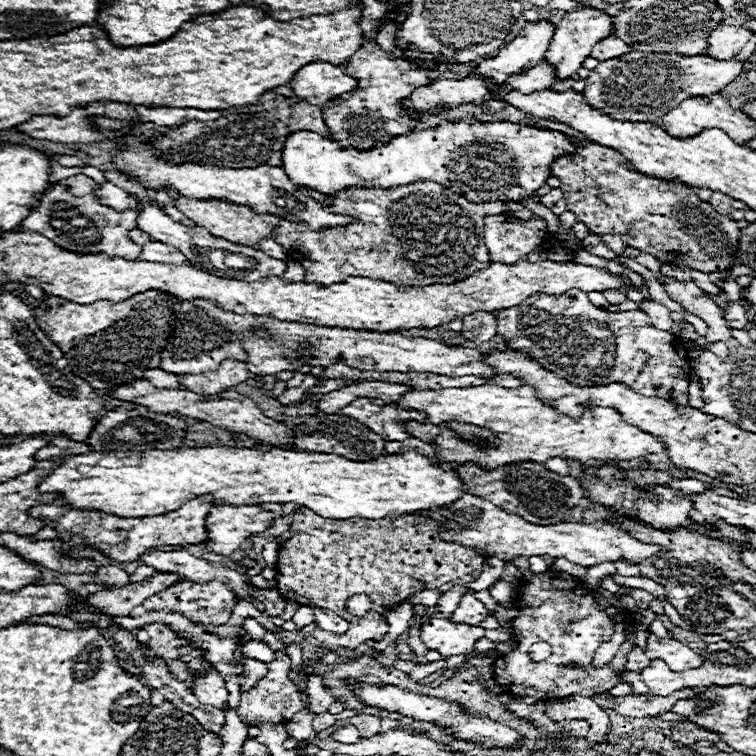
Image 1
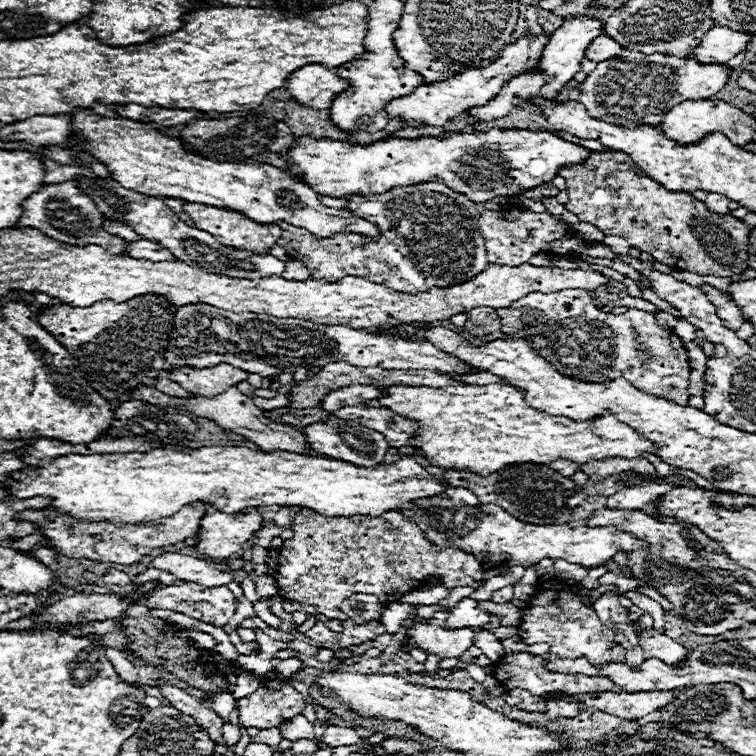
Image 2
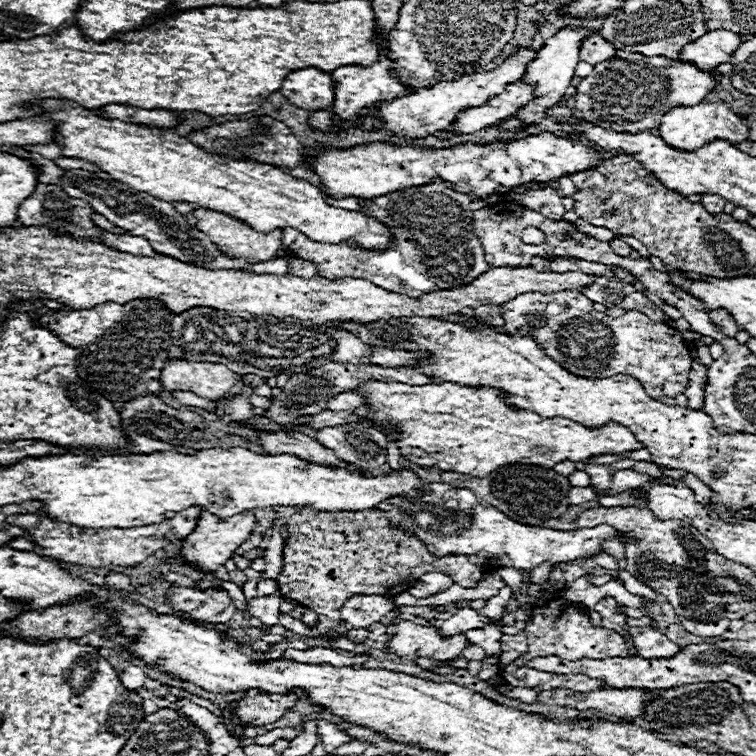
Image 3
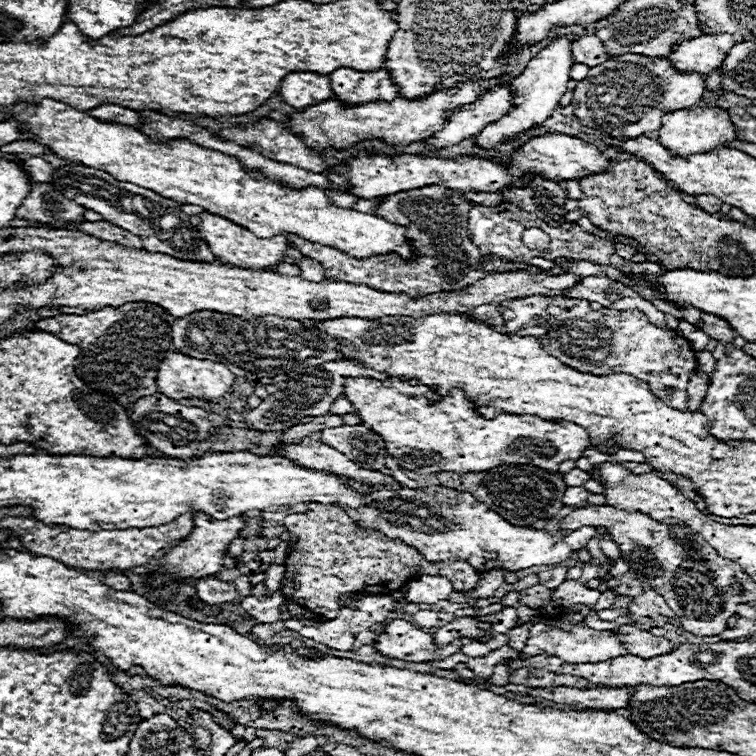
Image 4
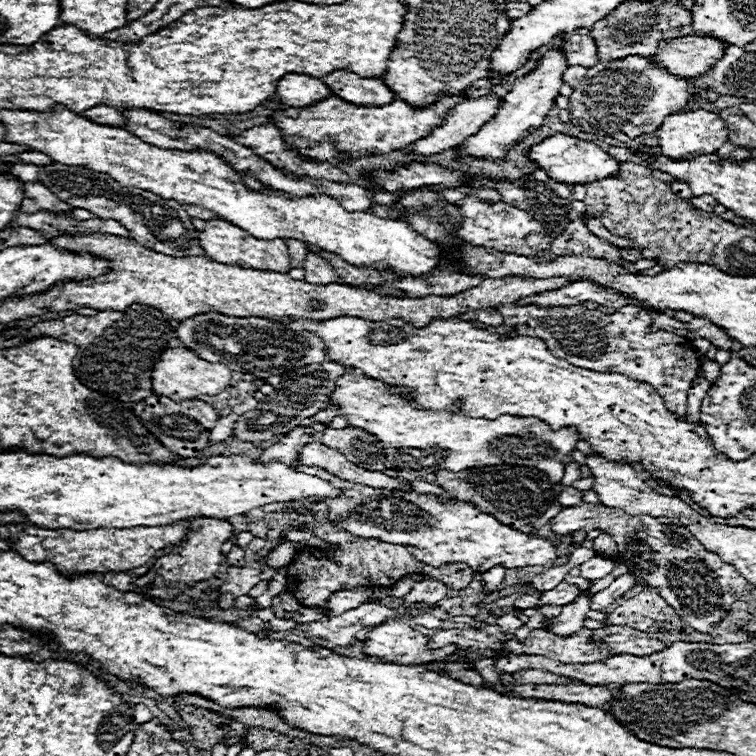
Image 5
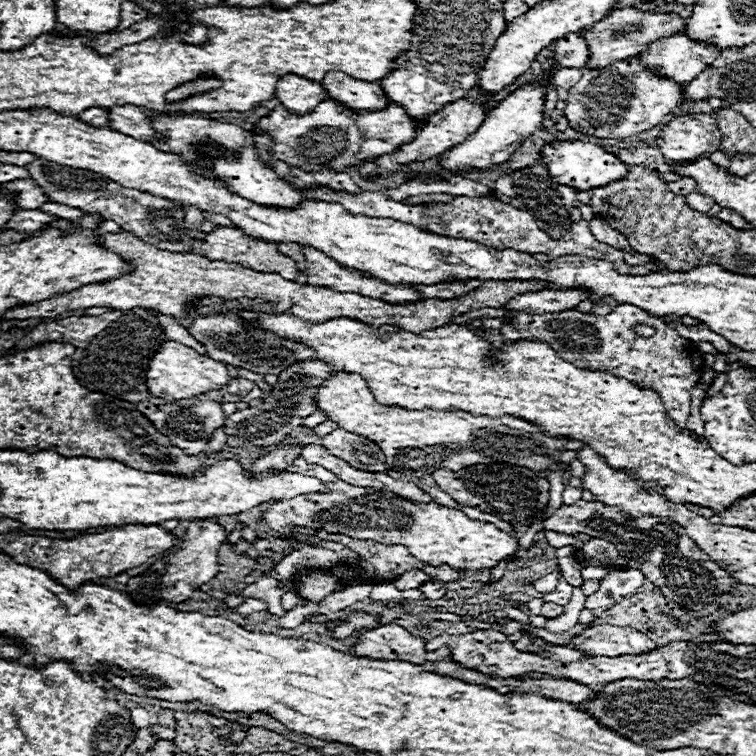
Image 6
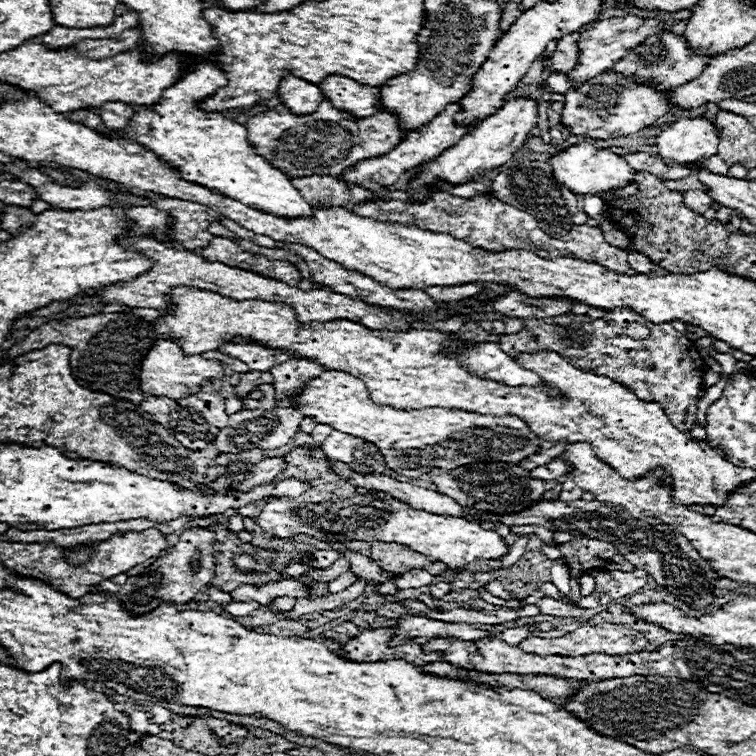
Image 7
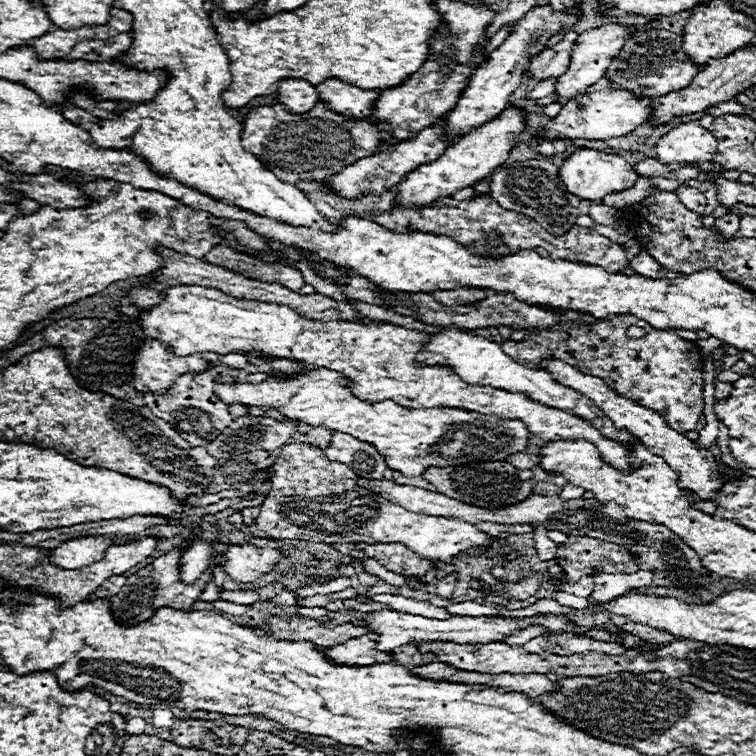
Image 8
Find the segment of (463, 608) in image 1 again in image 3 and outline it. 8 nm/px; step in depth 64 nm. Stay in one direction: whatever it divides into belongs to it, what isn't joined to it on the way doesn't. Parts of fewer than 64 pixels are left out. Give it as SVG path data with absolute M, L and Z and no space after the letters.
M462 606L462 608L456 608L456 612L442 624L440 632L444 636L452 636L452 634L460 634L460 632L474 630L474 628L484 628L486 624L490 624L490 618L480 616L470 606Z

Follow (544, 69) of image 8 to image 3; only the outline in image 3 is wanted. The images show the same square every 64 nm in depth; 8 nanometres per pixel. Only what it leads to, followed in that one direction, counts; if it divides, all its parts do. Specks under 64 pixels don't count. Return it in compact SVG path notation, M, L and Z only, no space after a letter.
M600 34L586 38L580 48L580 60L592 66L604 62L604 58L612 58L614 54L616 54L616 48L612 46L612 42L606 42Z

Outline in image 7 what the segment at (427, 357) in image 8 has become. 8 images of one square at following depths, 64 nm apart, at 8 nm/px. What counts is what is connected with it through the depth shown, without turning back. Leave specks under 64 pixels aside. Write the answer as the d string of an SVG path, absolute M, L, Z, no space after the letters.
M480 342L474 350L460 356L460 362L470 370L484 378L492 378L496 382L504 382L508 386L536 386L542 380L538 374L520 368L508 354L500 350L498 344Z

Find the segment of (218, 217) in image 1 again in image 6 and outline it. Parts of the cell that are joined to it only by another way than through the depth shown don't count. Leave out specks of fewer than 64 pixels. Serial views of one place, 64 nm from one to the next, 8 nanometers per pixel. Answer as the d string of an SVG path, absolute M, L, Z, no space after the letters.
M218 226L216 230L208 232L206 238L200 244L200 254L208 256L210 260L222 260L222 262L236 262L244 268L252 268L258 272L274 272L280 274L286 280L294 280L298 274L296 262L290 256L284 256L278 252L278 244L276 242L262 242L256 240L252 236L246 236L242 230L238 228L228 228L228 226Z

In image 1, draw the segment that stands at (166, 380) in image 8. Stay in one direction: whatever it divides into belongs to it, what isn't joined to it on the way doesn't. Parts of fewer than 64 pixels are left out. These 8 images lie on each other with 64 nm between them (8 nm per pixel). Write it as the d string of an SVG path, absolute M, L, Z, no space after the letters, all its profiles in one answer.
M228 358L212 372L204 372L196 376L178 376L178 382L196 394L210 396L234 388L246 378L250 378L250 372L246 370L244 362L236 362L234 358Z

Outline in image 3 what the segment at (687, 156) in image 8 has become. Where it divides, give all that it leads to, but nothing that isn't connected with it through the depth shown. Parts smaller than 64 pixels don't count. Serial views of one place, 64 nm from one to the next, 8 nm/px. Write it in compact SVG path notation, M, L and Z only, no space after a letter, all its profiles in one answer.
M714 102L714 104L696 104L696 106L676 106L668 114L664 114L662 124L660 124L660 136L664 142L670 146L676 146L678 150L698 150L706 142L712 142L716 138L738 144L748 140L748 126L742 122L742 118L732 112L724 102Z

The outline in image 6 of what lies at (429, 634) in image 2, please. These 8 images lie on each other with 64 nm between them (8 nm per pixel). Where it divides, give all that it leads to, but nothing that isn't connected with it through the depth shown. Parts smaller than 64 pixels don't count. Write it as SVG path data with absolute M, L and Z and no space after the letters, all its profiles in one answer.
M382 624L378 628L364 632L358 638L358 644L354 646L354 650L356 650L356 656L364 656L364 658L388 658L388 660L400 660L400 662L412 662L412 664L438 662L440 658L450 656L448 646L434 652L428 652L424 646L426 646L426 640L420 636L414 636L410 630L398 624Z

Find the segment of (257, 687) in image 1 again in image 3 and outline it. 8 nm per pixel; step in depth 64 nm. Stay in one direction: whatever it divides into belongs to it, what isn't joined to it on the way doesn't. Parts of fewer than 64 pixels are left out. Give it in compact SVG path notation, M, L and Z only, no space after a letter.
M254 694L244 696L238 702L238 716L242 722L252 726L264 726L274 724L280 720L290 708L294 708L298 702L298 694Z

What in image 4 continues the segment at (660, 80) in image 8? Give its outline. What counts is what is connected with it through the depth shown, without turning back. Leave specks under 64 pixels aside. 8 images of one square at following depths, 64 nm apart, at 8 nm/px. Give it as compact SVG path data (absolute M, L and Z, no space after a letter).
M702 34L692 40L684 40L674 46L672 54L668 56L676 70L694 70L698 74L708 74L716 70L728 50L734 46L734 38L730 34Z

